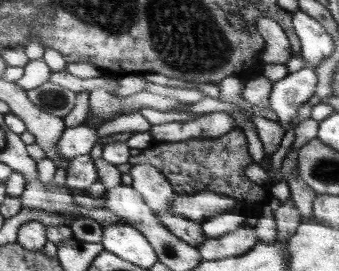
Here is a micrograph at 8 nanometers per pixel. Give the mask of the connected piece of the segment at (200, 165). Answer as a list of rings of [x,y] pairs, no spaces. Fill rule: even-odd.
[[[239,127],[216,139],[192,138],[180,142],[154,142],[138,156],[130,156],[130,165],[151,165],[158,169],[178,195],[200,191],[212,191],[236,199],[238,207],[256,204],[266,198],[266,190],[244,178],[242,168],[255,163],[250,148],[246,148],[246,136]]]

